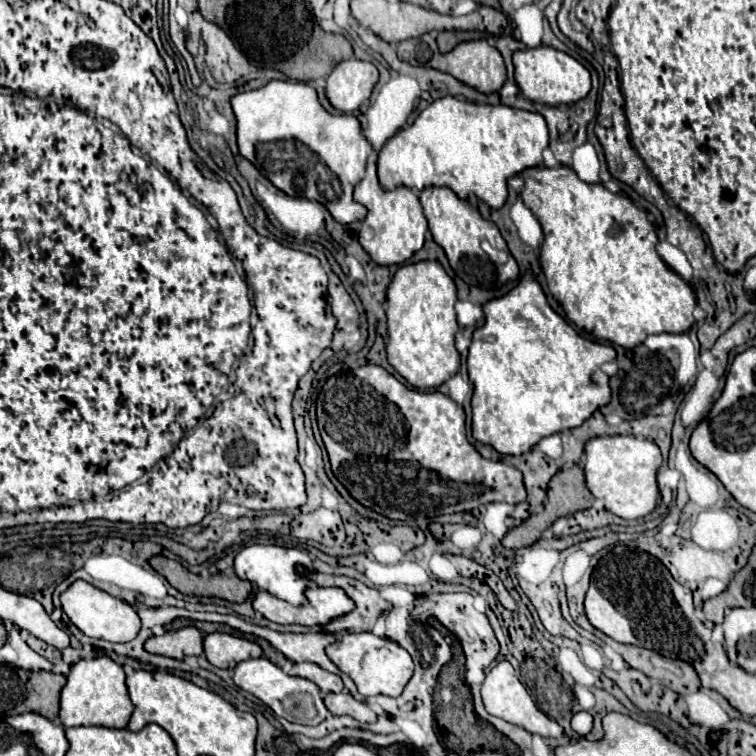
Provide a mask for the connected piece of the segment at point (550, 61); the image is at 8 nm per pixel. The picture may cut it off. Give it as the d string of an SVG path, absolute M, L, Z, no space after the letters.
M548 45L516 51L514 69L516 69L516 83L522 95L534 103L544 103L544 105L574 103L574 101L584 99L590 91L588 69L582 63L578 63L574 57L570 57L568 53L548 47Z

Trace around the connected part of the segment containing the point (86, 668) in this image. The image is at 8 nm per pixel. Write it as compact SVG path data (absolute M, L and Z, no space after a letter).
M94 657L94 659L80 659L70 667L68 681L60 693L60 721L64 727L78 727L78 725L102 725L124 729L134 705L128 697L124 671L118 663L110 657Z

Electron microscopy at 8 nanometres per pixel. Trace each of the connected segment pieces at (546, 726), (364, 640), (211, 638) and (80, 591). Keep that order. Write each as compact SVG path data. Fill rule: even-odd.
M500 661L488 675L486 675L486 681L482 683L481 688L482 701L484 701L484 707L490 715L498 717L498 719L504 719L512 725L518 725L518 727L524 727L528 733L534 733L534 735L540 735L540 737L562 737L564 735L564 729L552 721L550 717L546 717L538 707L536 703L532 701L532 697L528 695L526 687L518 681L518 677L514 675L514 669L508 661Z
M344 633L342 639L326 647L326 655L342 673L346 673L356 683L358 691L364 697L378 693L388 697L398 697L414 671L412 657L404 647L400 647L390 639L376 637L372 633Z
M210 633L204 637L204 653L206 659L220 669L234 669L238 663L262 657L262 649L258 643L248 641L244 637L234 637L228 633Z
M80 579L74 581L64 593L60 593L60 603L62 603L62 609L68 615L68 619L88 637L126 643L126 641L132 641L140 631L140 617L128 603L108 595L106 591L94 587L86 581L80 581Z

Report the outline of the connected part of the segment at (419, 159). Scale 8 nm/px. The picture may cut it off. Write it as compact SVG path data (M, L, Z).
M446 95L444 99L436 99L434 103L430 103L410 127L400 129L396 135L392 135L392 139L388 139L388 143L384 143L378 155L378 179L384 189L394 189L404 185L422 191L428 185L436 185L452 189L460 199L468 199L468 195L474 193L492 209L498 209L502 207L508 195L506 191L508 177L518 175L526 167L540 165L542 151L546 147L548 147L548 129L540 113L508 105L468 103L464 99Z

